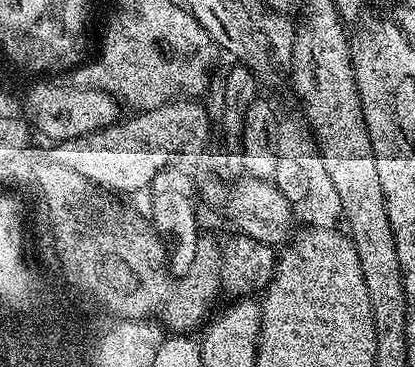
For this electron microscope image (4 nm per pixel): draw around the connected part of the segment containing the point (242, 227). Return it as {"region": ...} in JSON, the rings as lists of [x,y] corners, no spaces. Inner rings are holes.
{"region":[[[252,176],[246,179],[246,182],[206,181],[203,186],[204,201],[206,198],[211,209],[218,210],[225,218],[230,218],[238,226],[236,229],[240,233],[248,234],[256,242],[262,242],[264,246],[284,247],[295,234],[295,229],[293,230],[295,206],[288,202],[272,181]]]}

